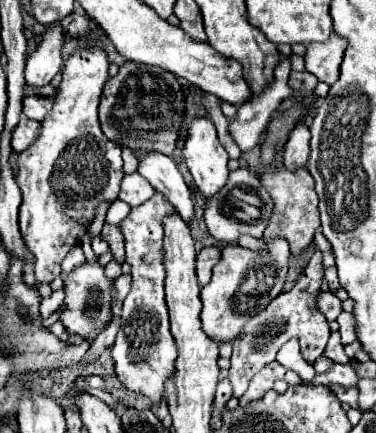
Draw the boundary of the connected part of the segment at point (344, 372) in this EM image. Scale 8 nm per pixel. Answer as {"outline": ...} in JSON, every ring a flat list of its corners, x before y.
{"outline":[[332,363,332,369,322,373,322,375,316,375,314,379,316,385,328,385,328,383,340,383,344,387,356,387,358,383,358,377,354,373,354,369,350,365,336,365]]}

